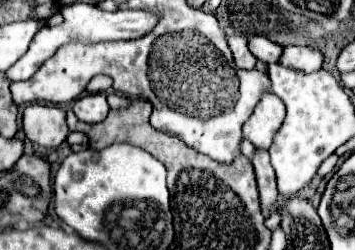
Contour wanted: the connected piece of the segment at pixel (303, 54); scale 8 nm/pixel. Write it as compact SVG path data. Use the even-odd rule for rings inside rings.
M285 47L281 55L281 65L303 71L303 73L313 73L319 71L323 65L323 53L313 47Z

